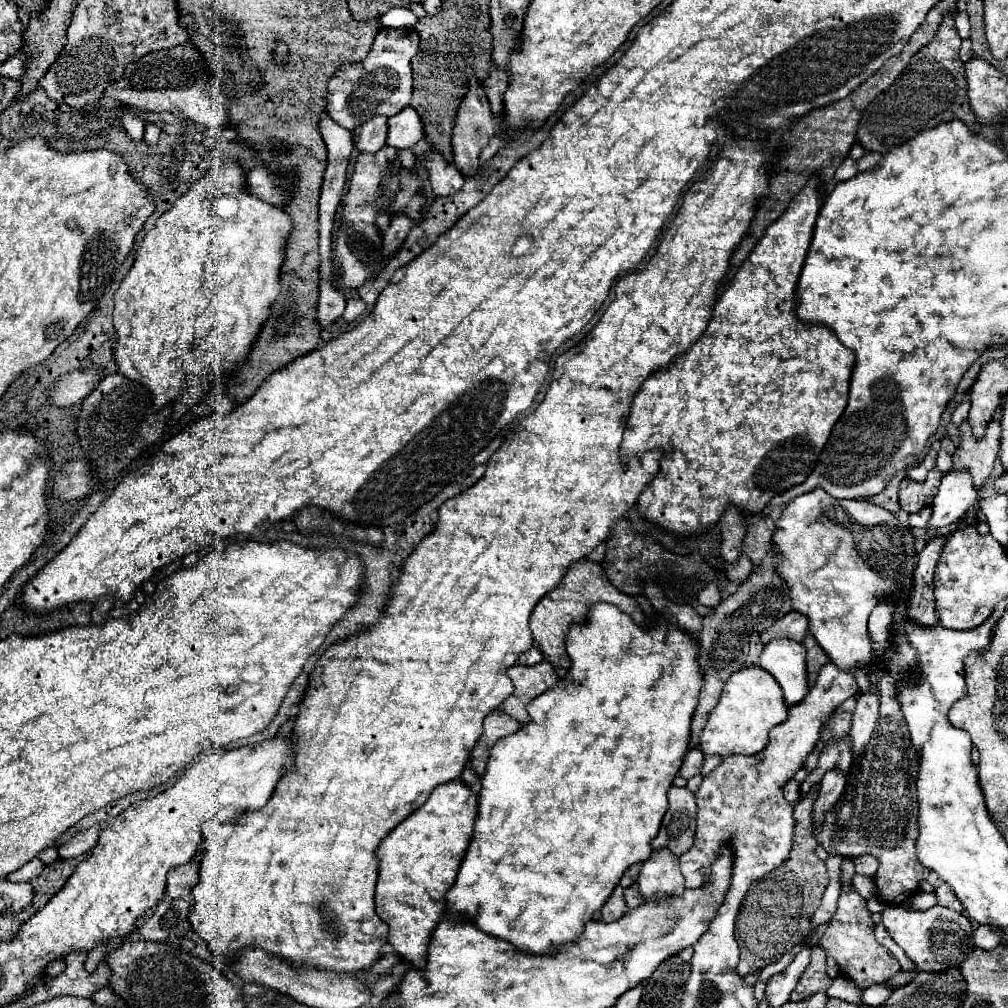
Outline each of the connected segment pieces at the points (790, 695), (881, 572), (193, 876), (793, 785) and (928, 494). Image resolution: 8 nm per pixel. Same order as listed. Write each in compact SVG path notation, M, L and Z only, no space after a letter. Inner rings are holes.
M775 638L765 646L759 666L779 682L787 706L799 704L809 694L803 644Z
M815 488L813 492L793 498L785 506L781 518L775 522L775 534L771 540L773 550L779 556L783 556L779 558L775 570L789 586L793 610L809 618L809 630L817 638L819 646L827 652L831 662L837 664L841 670L849 672L853 672L855 668L869 670L873 658L873 644L869 642L867 618L873 606L877 606L877 602L889 590L901 590L901 594L897 594L899 600L895 606L895 620L893 620L897 622L897 618L901 618L901 606L905 604L905 594L909 594L909 586L913 586L911 578L917 554L915 554L915 538L909 534L909 530L903 528L899 520L881 506L875 506L867 500L837 500L829 496L823 488ZM839 514L843 514L845 520L839 520Z
M201 852L195 854L191 862L167 874L167 896L169 898L185 898L191 894L191 888L197 884L197 878L199 878L199 860L201 860Z
M794 779L789 780L783 787L783 794L789 802L797 802L801 798L800 784Z
M931 470L925 478L925 482L917 483L909 478L901 482L899 488L899 506L905 512L919 512L921 508L929 506L933 500L933 494L937 494L937 486L941 482L941 472Z

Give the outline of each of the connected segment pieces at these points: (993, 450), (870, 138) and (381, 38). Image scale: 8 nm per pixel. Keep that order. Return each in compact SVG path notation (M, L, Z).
M993 418L985 430L985 438L981 442L973 442L973 434L969 430L969 422L963 422L959 428L959 446L953 454L953 470L967 470L973 476L973 486L981 490L993 470L993 462L999 450L1001 424L999 418Z
M945 16L937 36L923 46L911 58L903 74L899 74L897 80L865 108L857 132L857 142L865 150L887 154L891 148L911 140L915 134L955 118L963 120L969 128L975 128L975 114L967 98L967 80L963 62L959 58L959 46L961 38L957 34L953 16Z
M381 28L367 58L359 64L341 66L327 82L327 114L347 130L357 130L375 114L397 114L409 106L413 80L411 58L417 54L419 34L415 28Z

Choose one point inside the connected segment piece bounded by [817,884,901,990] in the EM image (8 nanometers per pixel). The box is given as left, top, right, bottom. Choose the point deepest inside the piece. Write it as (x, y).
(849, 939)

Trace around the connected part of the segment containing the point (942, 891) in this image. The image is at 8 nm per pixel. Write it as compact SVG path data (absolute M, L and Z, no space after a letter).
M945 882L935 890L935 894L937 894L937 900L939 900L941 906L953 908L953 910L957 910L957 912L963 912L963 904L959 902L959 898L955 896L955 892L953 892Z

